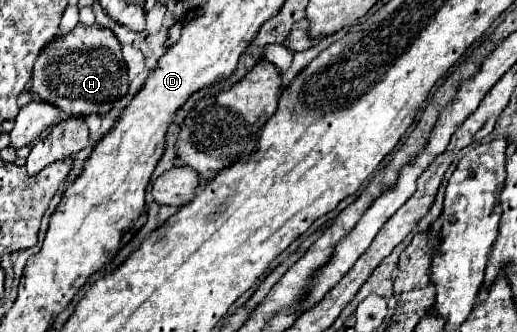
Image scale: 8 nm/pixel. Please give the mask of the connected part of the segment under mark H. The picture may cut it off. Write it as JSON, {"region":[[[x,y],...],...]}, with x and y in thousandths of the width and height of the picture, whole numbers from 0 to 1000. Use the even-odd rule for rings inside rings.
{"region":[[[147,78],[132,108],[108,114],[104,133],[77,157],[62,211],[58,271],[66,301],[97,301],[97,313],[112,313],[132,343],[205,349],[248,277],[248,217],[221,96],[190,78]]]}

